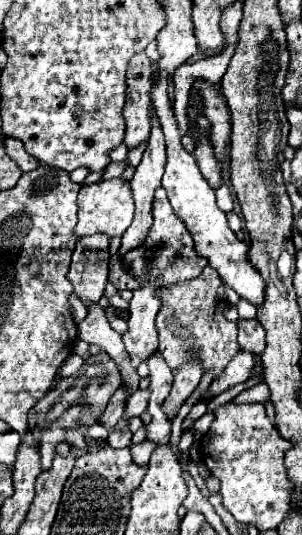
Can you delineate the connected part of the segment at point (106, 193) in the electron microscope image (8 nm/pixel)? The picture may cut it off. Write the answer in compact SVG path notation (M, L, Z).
M111 178L111 180L99 180L95 184L87 184L79 190L79 222L75 226L75 236L77 240L91 236L91 234L107 234L109 240L123 236L123 232L129 228L133 220L133 196L129 188L129 180L125 178Z

